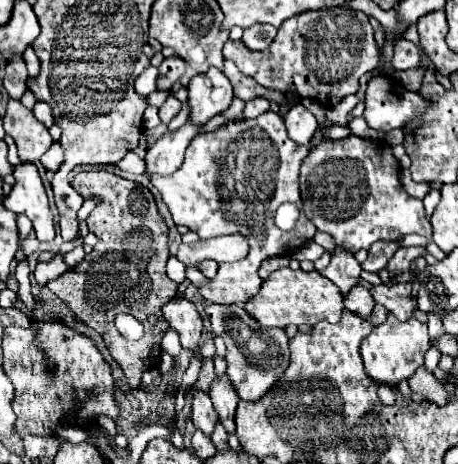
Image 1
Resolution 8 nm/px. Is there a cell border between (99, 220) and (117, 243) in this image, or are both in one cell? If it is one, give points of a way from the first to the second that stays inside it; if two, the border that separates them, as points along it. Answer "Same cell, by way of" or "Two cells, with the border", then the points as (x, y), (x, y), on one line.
Same cell, by way of (103, 228)

